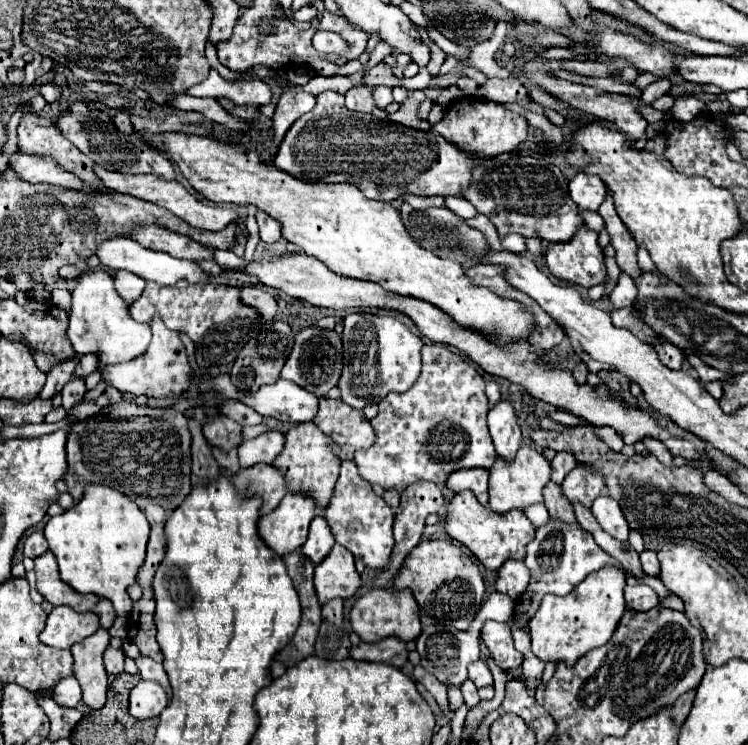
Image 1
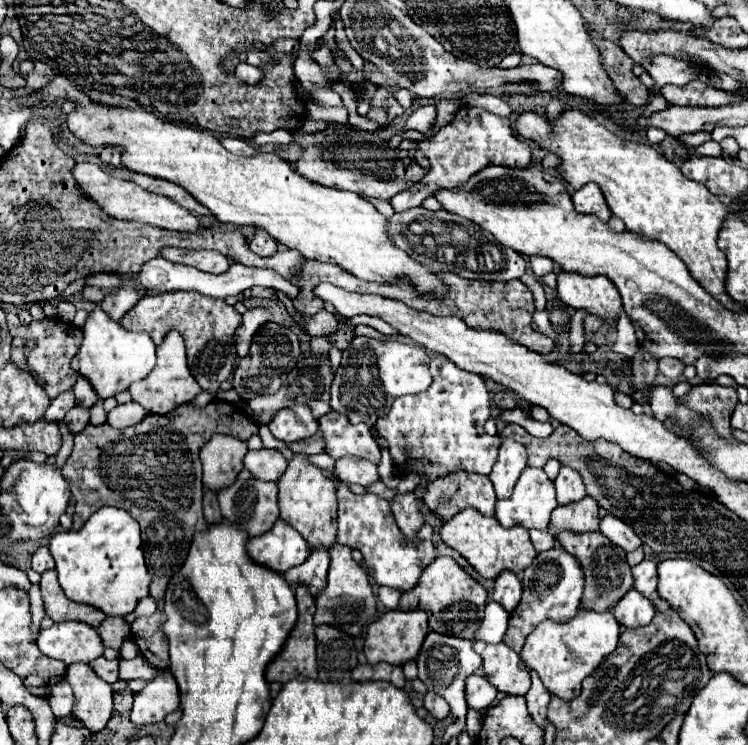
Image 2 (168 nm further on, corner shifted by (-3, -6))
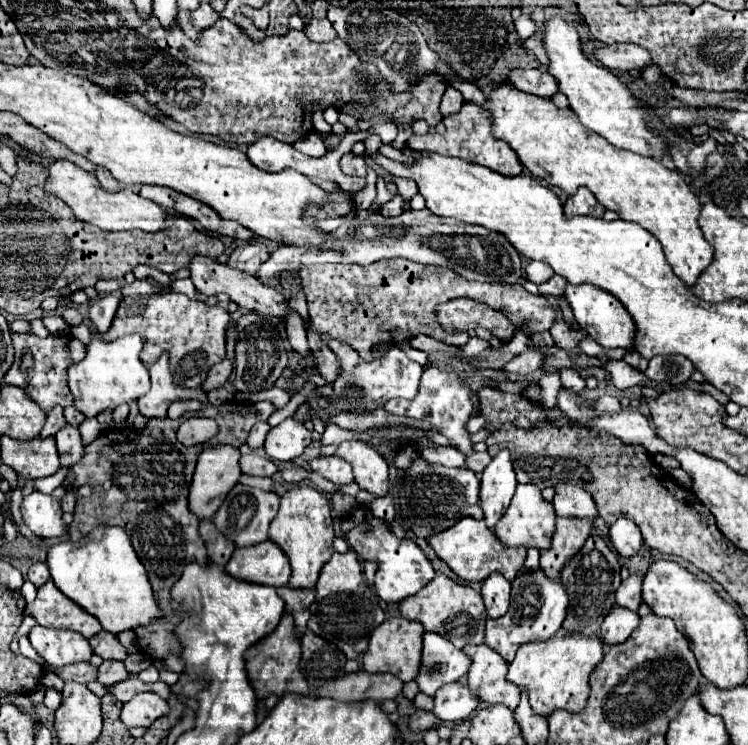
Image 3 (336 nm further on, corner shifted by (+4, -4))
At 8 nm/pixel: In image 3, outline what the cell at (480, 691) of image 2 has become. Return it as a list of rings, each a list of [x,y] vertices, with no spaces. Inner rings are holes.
[[[461,682],[445,684],[435,694],[433,712],[443,722],[457,722],[471,716],[471,712],[479,706],[479,698],[469,690],[469,686]]]

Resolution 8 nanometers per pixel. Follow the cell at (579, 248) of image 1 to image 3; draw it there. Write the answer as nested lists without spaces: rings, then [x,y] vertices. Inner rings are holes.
[[[567,284],[563,296],[575,314],[577,324],[595,342],[599,342],[603,348],[627,348],[627,350],[631,350],[631,346],[633,346],[633,320],[629,318],[629,314],[625,314],[625,308],[621,306],[621,302],[617,302],[617,298],[613,298],[605,290],[591,286],[591,284],[579,284],[579,286]]]

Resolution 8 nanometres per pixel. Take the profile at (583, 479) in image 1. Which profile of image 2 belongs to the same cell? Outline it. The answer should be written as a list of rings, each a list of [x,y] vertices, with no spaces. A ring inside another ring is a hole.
[[[586,496],[580,502],[558,506],[552,512],[548,532],[558,540],[560,532],[596,532],[600,528],[598,504],[594,498]]]

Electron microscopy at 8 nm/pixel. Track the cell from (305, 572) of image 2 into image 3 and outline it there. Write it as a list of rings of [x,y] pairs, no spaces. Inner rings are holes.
[[[283,584],[277,588],[277,594],[285,600],[287,612],[293,614],[297,622],[297,632],[305,632],[309,620],[309,606],[315,600],[315,588],[291,588],[289,584]]]

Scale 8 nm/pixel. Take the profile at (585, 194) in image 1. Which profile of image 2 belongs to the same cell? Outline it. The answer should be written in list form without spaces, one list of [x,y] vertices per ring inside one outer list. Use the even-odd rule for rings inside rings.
[[[590,182],[590,184],[582,186],[580,190],[576,190],[574,196],[572,196],[572,202],[574,202],[576,212],[594,214],[602,222],[608,222],[610,216],[612,216],[610,208],[608,208],[608,204],[606,204],[606,200],[602,196],[602,190],[594,182]]]

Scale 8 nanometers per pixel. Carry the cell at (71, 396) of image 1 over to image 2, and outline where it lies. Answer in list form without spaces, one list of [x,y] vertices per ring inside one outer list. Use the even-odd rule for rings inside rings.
[[[74,406],[74,408],[68,412],[68,416],[64,418],[64,424],[66,424],[66,428],[70,430],[70,434],[76,436],[76,434],[80,434],[80,432],[88,426],[88,420],[90,420],[88,408],[84,408],[84,406]]]

